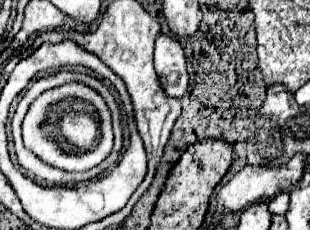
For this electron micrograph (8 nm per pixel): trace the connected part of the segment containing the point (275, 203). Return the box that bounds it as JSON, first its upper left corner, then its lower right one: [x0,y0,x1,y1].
[269,191,289,213]

